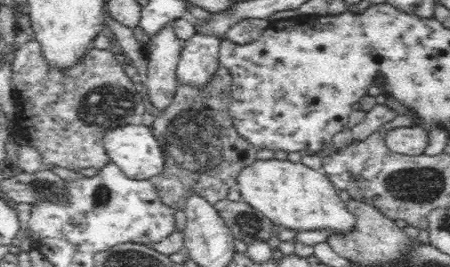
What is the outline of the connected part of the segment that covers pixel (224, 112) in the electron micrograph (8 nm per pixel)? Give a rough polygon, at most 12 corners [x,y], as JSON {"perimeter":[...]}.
{"perimeter":[[229,69],[179,85],[151,122],[165,168],[150,180],[184,210],[215,206],[257,158],[227,104]]}

